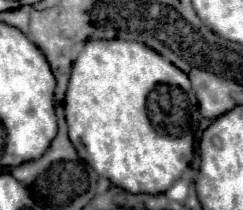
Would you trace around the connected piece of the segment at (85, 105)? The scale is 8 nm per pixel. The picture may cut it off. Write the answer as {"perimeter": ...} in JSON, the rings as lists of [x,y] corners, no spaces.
{"perimeter":[[[90,40],[84,50],[80,52],[78,60],[72,66],[72,76],[68,82],[68,90],[66,90],[64,98],[65,120],[68,122],[68,138],[74,144],[74,148],[78,150],[78,156],[92,164],[92,168],[96,168],[96,172],[104,178],[108,178],[114,186],[120,186],[132,194],[162,194],[166,192],[180,176],[182,172],[188,168],[192,156],[194,156],[194,136],[192,136],[192,128],[190,128],[190,114],[196,108],[196,98],[194,92],[190,88],[190,80],[188,76],[178,70],[174,64],[168,64],[168,60],[164,60],[164,56],[160,56],[158,52],[152,52],[152,48],[148,48],[146,44],[140,42],[128,42],[128,40]]]}

